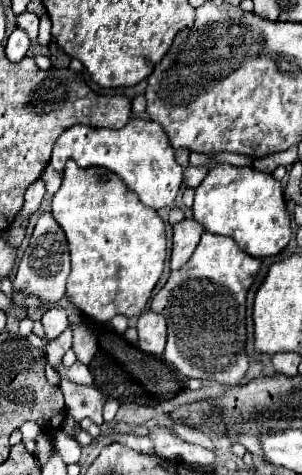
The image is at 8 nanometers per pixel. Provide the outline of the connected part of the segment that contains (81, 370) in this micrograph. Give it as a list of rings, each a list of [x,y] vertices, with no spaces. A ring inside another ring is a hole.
[[[74,362],[72,368],[64,368],[64,366],[60,366],[56,372],[60,374],[60,378],[66,376],[66,378],[70,378],[72,382],[78,382],[78,384],[84,384],[84,386],[92,386],[92,384],[94,384],[88,366],[80,364],[80,362]]]

